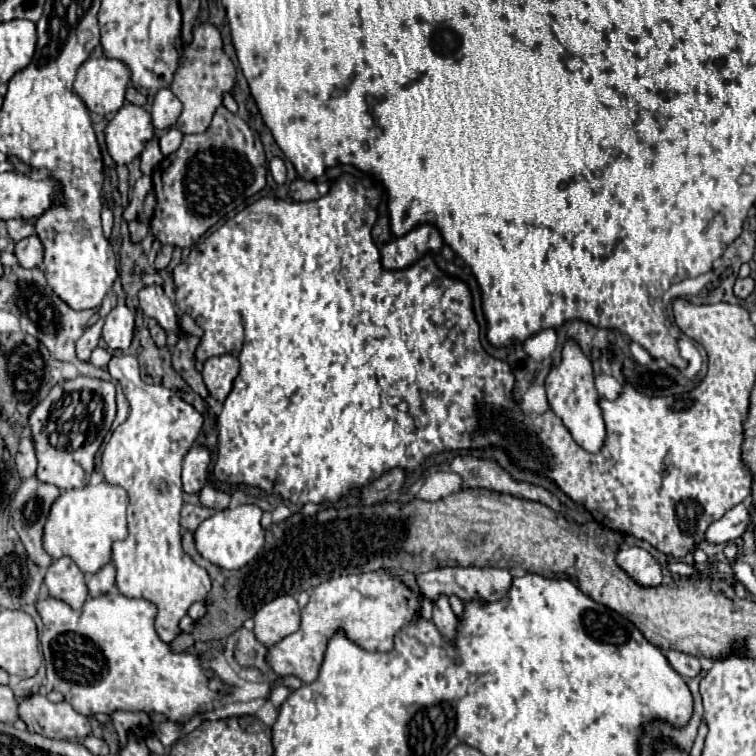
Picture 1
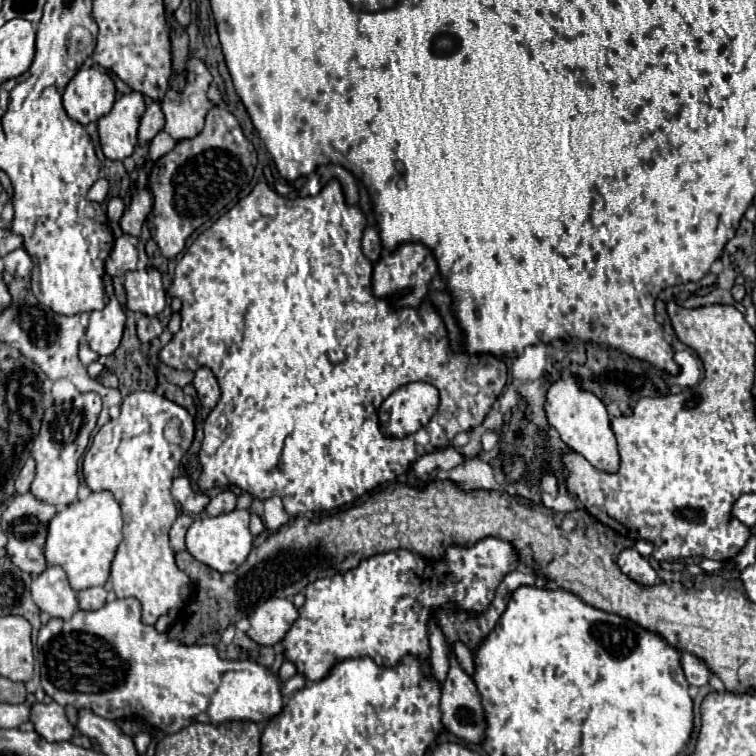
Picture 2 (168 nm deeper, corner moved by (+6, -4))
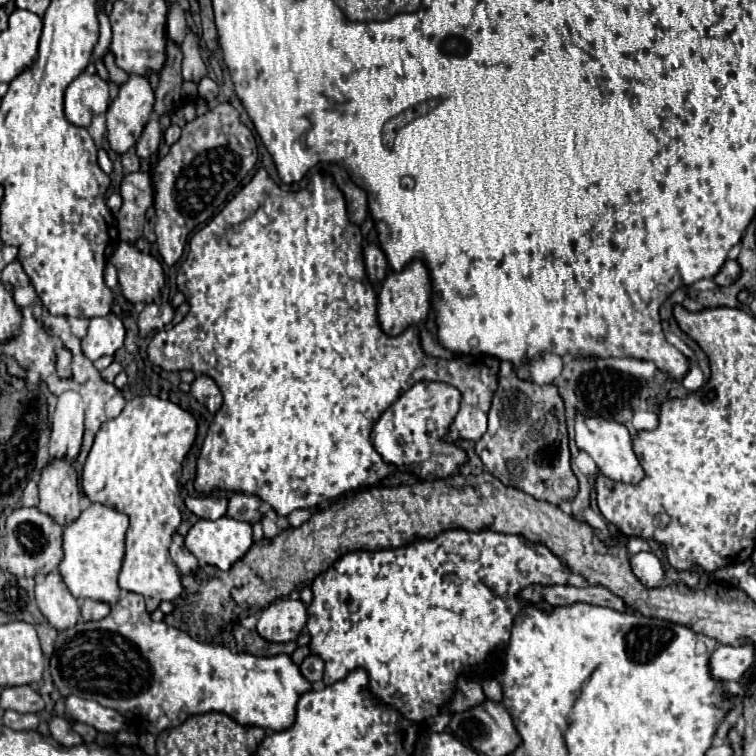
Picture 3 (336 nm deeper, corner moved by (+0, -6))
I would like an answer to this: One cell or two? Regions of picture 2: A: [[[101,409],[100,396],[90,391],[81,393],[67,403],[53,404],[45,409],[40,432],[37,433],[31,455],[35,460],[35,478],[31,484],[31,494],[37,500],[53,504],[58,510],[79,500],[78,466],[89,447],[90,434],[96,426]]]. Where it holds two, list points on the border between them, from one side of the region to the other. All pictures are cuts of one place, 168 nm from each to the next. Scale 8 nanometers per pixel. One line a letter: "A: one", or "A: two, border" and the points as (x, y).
A: one

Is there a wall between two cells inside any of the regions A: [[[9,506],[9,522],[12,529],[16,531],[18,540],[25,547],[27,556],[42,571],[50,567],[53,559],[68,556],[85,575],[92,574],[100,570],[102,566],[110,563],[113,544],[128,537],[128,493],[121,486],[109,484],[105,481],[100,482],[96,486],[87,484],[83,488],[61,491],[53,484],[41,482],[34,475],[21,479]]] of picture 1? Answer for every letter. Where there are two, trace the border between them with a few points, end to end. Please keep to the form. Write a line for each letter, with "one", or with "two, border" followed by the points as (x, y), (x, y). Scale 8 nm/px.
A: two, border (61, 491), (50, 505), (42, 528), (42, 546), (53, 558)

